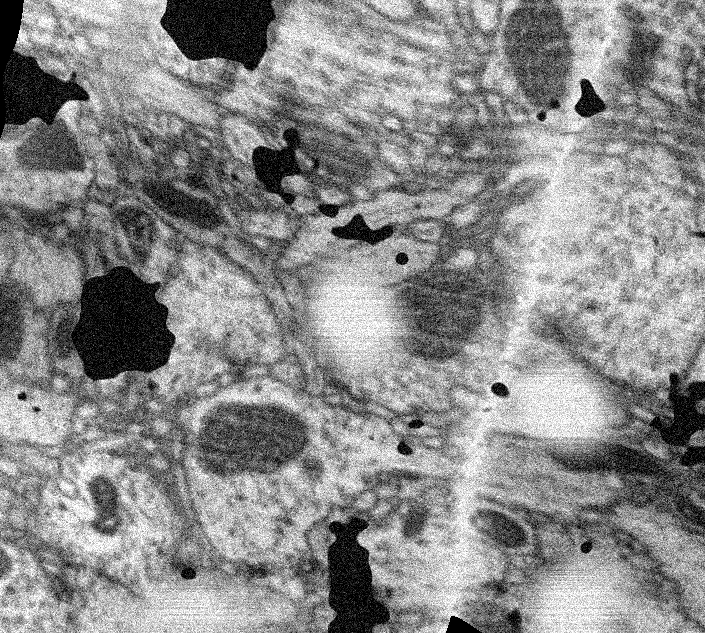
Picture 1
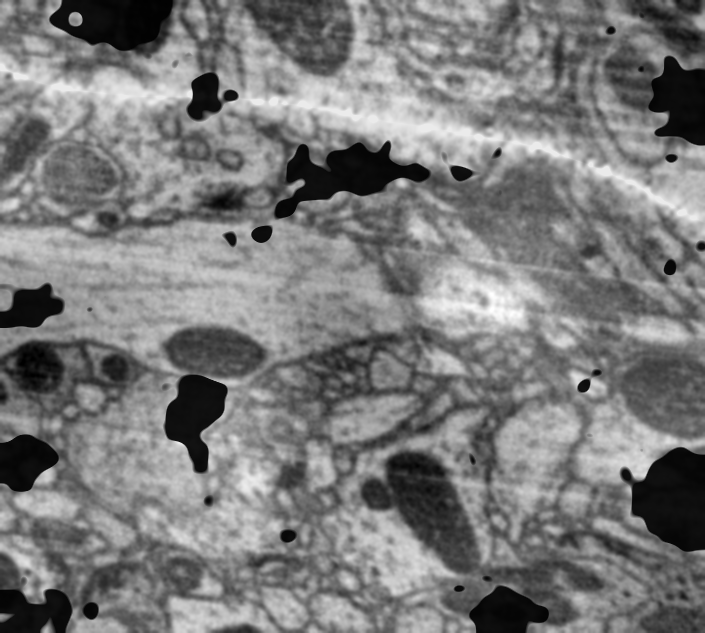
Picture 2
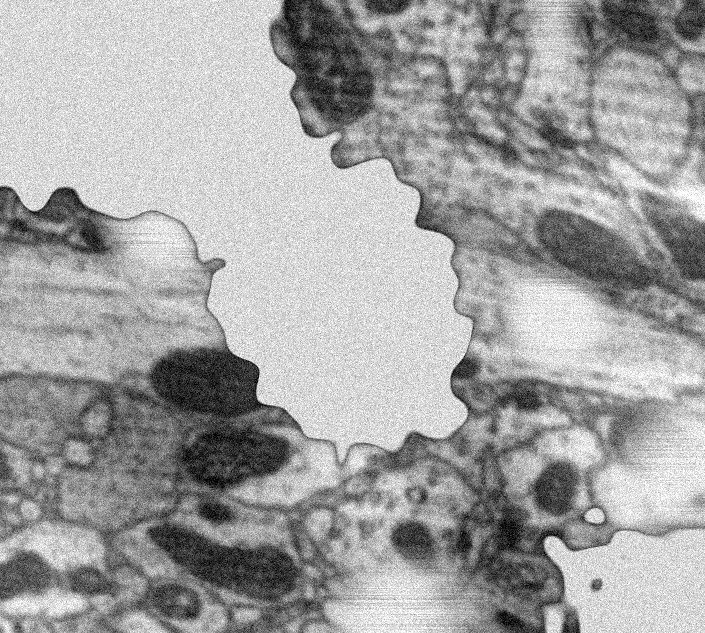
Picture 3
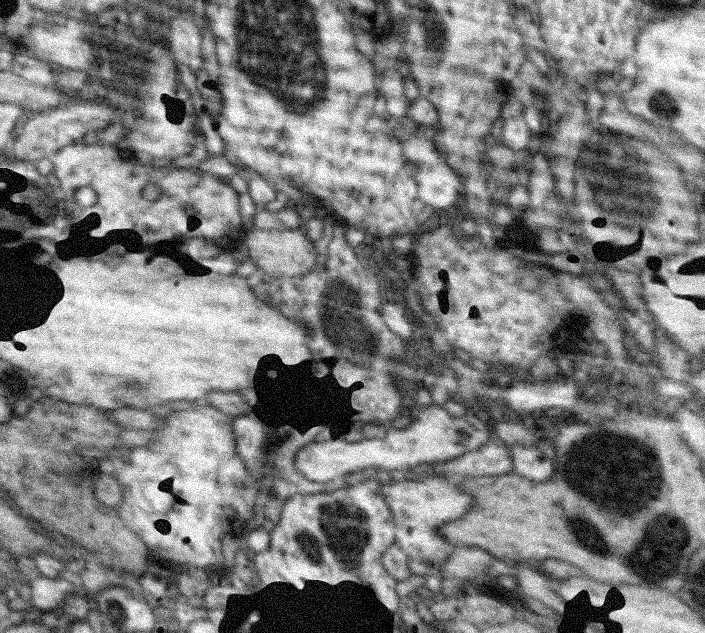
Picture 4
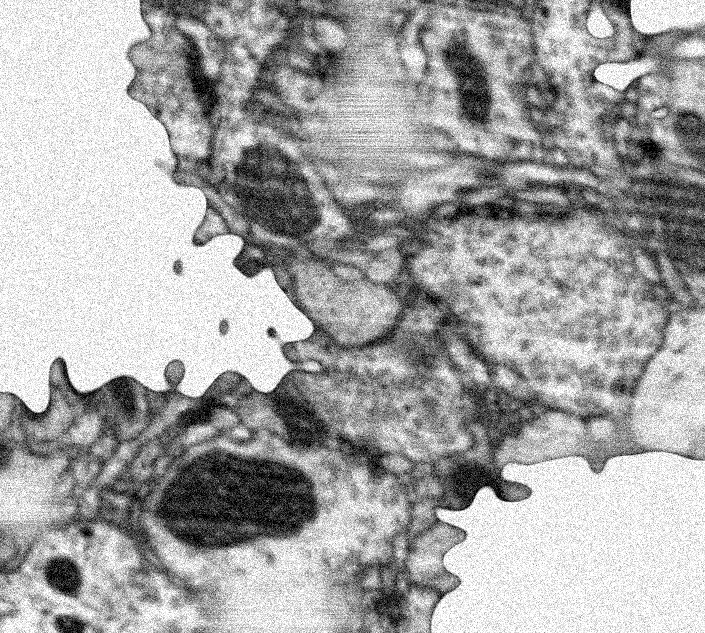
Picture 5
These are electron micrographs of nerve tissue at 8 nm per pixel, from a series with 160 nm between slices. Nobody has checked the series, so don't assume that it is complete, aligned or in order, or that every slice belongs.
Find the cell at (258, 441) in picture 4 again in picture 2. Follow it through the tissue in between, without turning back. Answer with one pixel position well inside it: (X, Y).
(320, 472)

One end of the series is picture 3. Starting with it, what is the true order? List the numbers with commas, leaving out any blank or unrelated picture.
3, 2, 4, 1, 5

